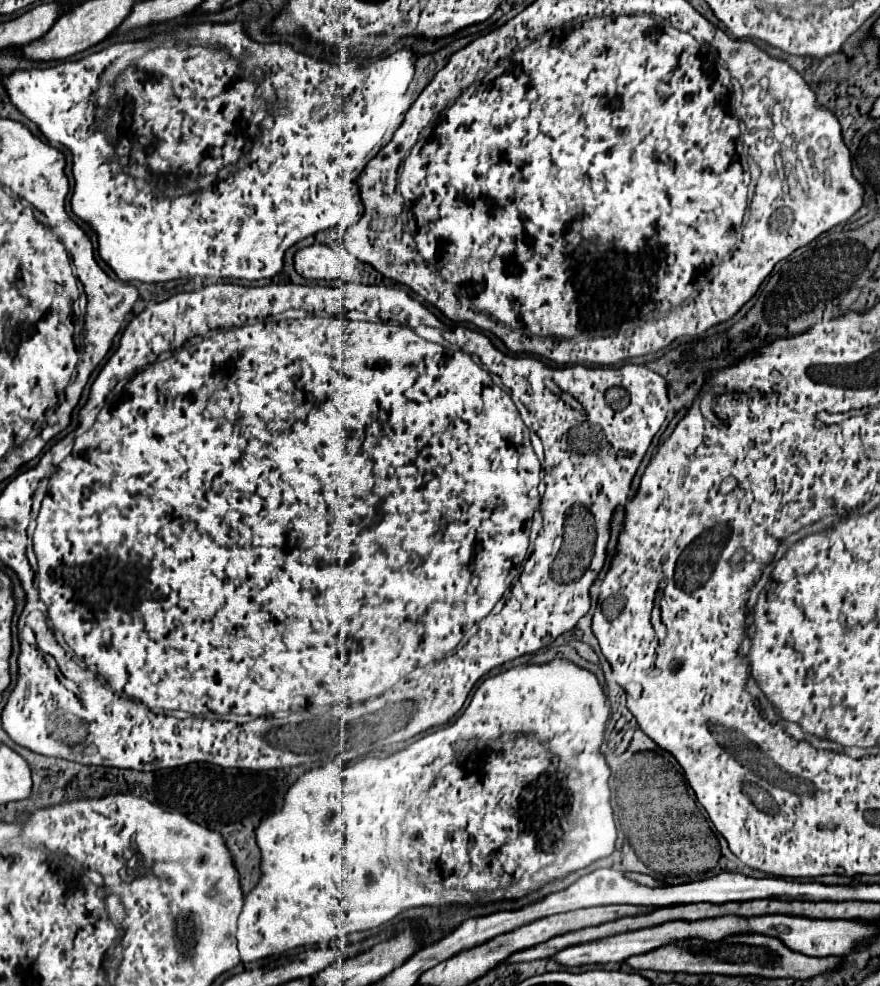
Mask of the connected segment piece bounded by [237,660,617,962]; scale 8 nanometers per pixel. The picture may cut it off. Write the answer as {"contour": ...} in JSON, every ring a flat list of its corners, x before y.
{"contour":[[553,660,549,664,535,664,535,666,515,666,493,678,487,678,475,690,467,710,453,724,419,738,417,742,399,750,397,754,381,760,379,758,363,758,358,762,350,760,348,764,343,764,341,760,333,760,321,768,309,770,287,790,283,808,273,812,257,828,257,844,263,856,261,860,263,876,259,884,245,896,245,906,239,916,237,942,239,942,241,960,253,962,259,958,281,954,297,946,329,943,331,940,343,950,348,944,347,936,350,933,387,924,407,908,421,906,421,904,443,906,443,904,469,903,466,905,473,905,471,903,479,896,477,894,469,896,470,894,464,890,469,892,479,890,483,898,491,898,491,900,519,898,529,890,537,890,539,886,543,886,553,878,561,878,573,870,589,866,599,858,609,856,615,848,615,838,617,838,613,810,609,804,609,786,607,786,611,770,599,750,603,742,607,718,609,718,607,696,601,684,597,682,595,674,591,674,589,670,579,668,569,660]]}

